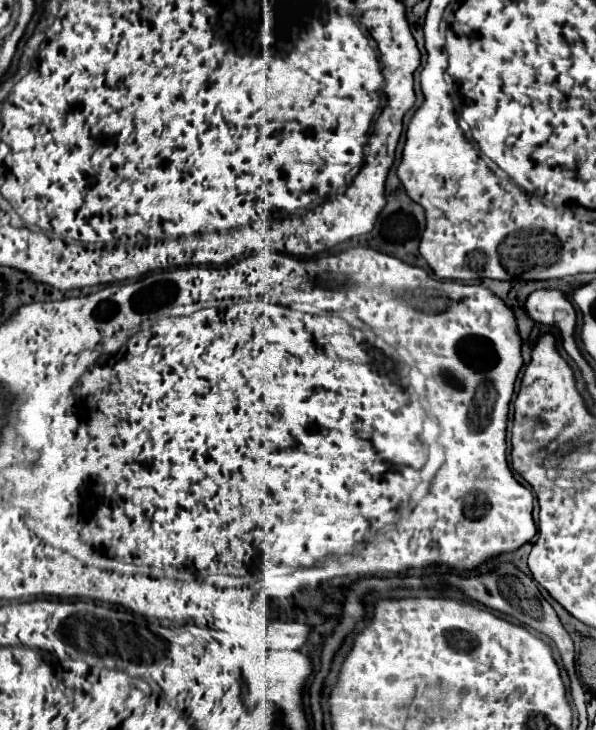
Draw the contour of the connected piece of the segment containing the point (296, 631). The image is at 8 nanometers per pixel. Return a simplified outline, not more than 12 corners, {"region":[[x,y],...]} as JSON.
{"region":[[294,621],[268,625],[270,649],[300,649],[308,627]]}

